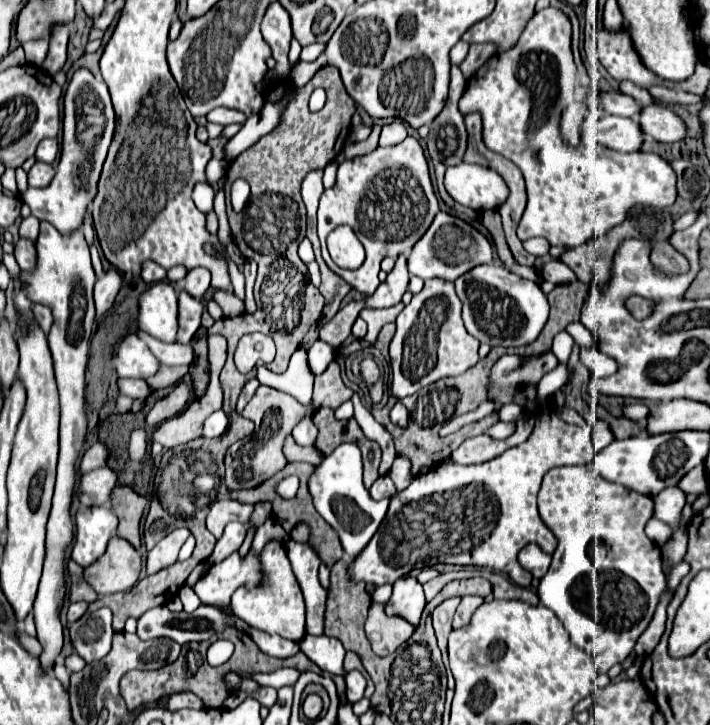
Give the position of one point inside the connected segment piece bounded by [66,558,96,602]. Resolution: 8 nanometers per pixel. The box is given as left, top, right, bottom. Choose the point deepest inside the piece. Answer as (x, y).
(77, 589)

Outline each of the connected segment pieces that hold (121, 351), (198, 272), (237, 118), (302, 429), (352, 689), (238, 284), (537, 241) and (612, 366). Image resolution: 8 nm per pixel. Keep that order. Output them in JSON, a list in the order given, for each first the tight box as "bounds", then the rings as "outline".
[{"bounds":[116,334,158,378],"outline":[[[128,334],[118,344],[116,372],[122,378],[150,378],[158,370],[158,360],[152,356],[148,346],[136,336]]]},{"bounds":[184,268,210,298],"outline":[[[194,268],[184,278],[184,290],[192,298],[202,298],[210,288],[210,272],[206,268]]]},{"bounds":[206,108,246,126],"outline":[[[216,108],[206,116],[208,122],[216,122],[220,126],[228,126],[228,124],[244,124],[246,116],[240,110],[230,110],[230,108]]]},{"bounds":[292,416,318,446],"outline":[[[308,416],[308,418],[302,418],[302,420],[294,426],[292,436],[294,436],[294,440],[296,440],[300,446],[314,446],[316,436],[318,436],[318,430],[316,430],[312,418],[310,418],[310,416]]]},{"bounds":[346,672,366,702],"outline":[[[350,672],[346,674],[346,698],[348,702],[358,702],[364,696],[366,680],[360,672]]]},{"bounds":[228,258,244,300],"outline":[[[228,258],[228,264],[230,264],[230,276],[232,276],[232,286],[234,286],[234,292],[240,300],[244,300],[244,274],[236,268],[236,264]]]},{"bounds":[522,238,550,256],"outline":[[[530,238],[530,240],[526,240],[522,246],[524,246],[530,254],[534,254],[534,256],[544,256],[544,254],[548,254],[548,250],[550,250],[550,244],[548,244],[546,238]]]},{"bounds":[580,348,618,378],"outline":[[[580,348],[580,362],[586,364],[590,368],[590,372],[594,372],[594,376],[604,378],[610,376],[618,370],[618,362],[614,362],[610,356],[602,354],[598,348]]]}]

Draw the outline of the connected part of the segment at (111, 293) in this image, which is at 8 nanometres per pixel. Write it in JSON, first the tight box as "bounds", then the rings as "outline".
{"bounds":[94,268,122,316],"outline":[[[116,268],[104,272],[104,276],[100,276],[96,280],[96,286],[94,286],[94,300],[96,300],[96,312],[98,316],[102,316],[114,302],[118,290],[122,286],[122,276]]]}

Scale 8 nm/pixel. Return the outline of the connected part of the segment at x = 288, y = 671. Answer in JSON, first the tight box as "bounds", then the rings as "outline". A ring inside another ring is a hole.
{"bounds":[242,668,300,688],"outline":[[[282,668],[272,674],[242,674],[242,678],[252,678],[258,686],[272,686],[272,688],[282,688],[286,684],[294,684],[298,680],[300,672],[292,668]]]}

